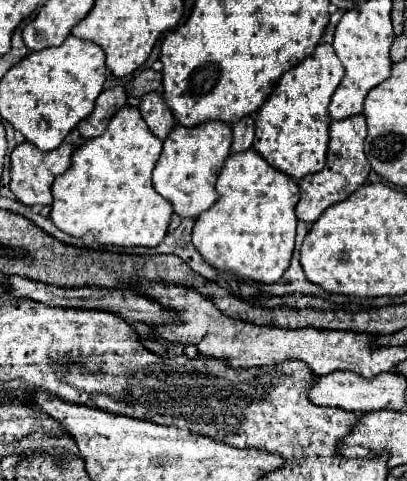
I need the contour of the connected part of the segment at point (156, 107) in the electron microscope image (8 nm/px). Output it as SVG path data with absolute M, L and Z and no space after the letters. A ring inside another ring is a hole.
M148 92L142 100L140 100L140 112L142 112L142 118L146 120L146 124L150 126L150 130L160 138L164 140L170 130L174 128L176 124L176 118L174 114L170 112L170 108L166 106L164 98L160 92Z

